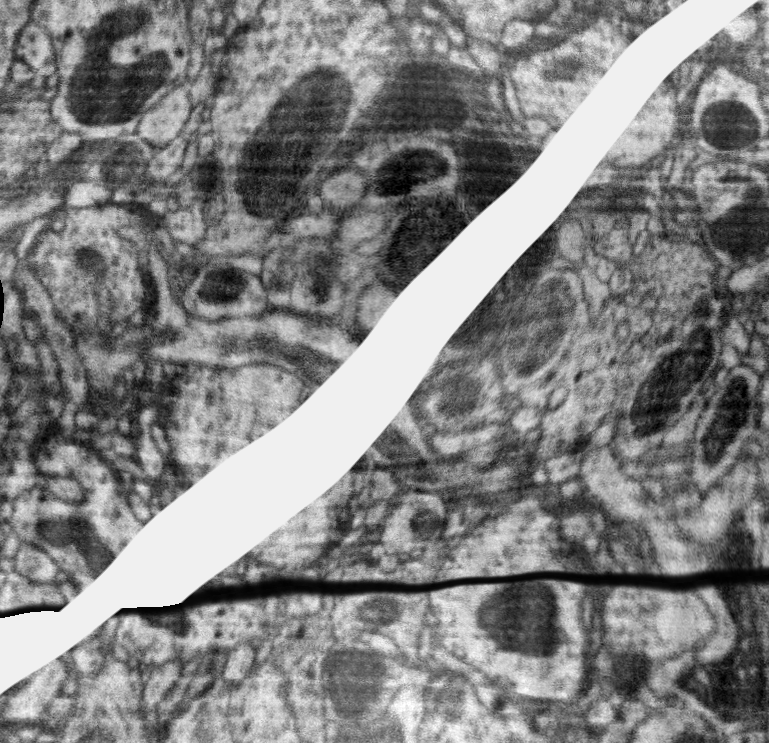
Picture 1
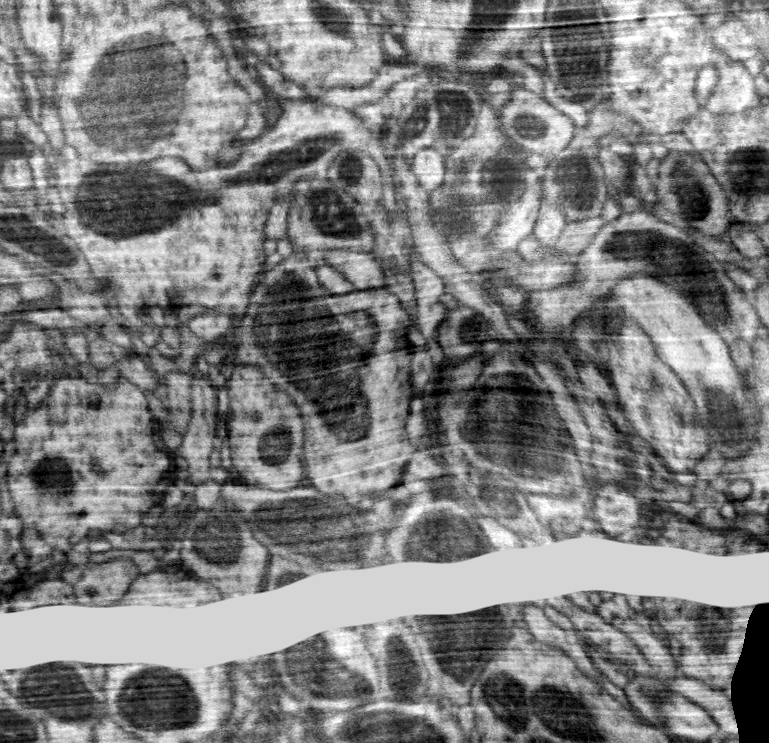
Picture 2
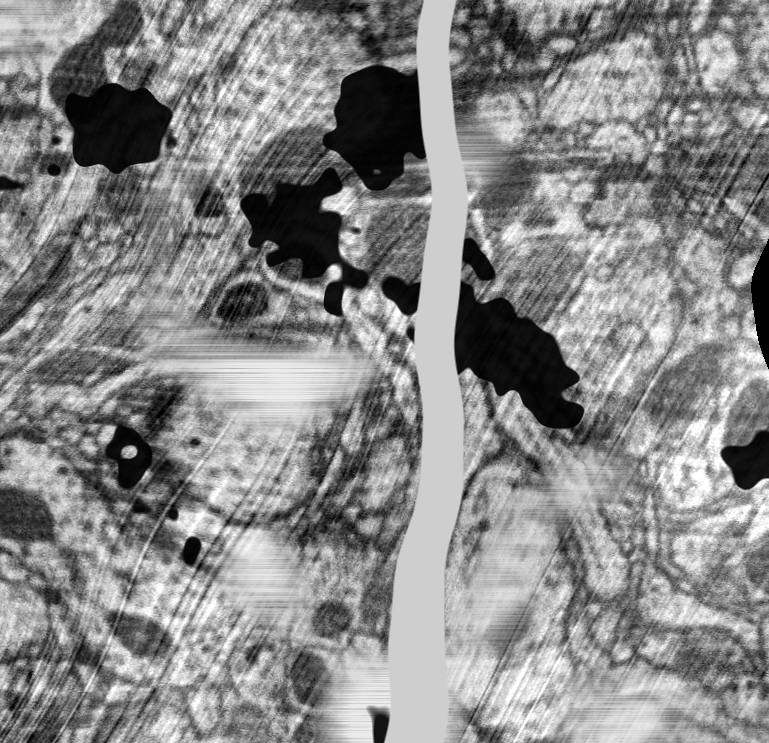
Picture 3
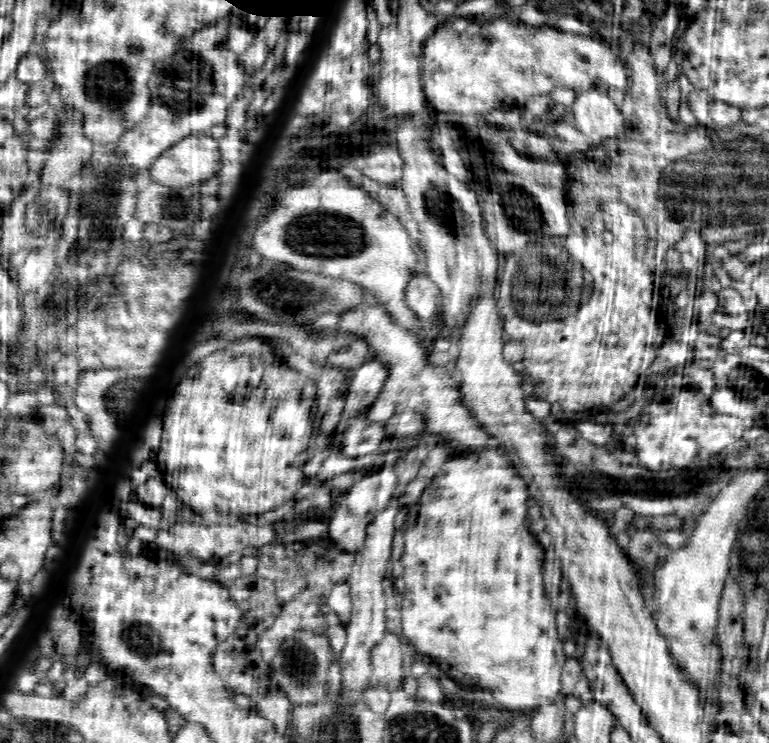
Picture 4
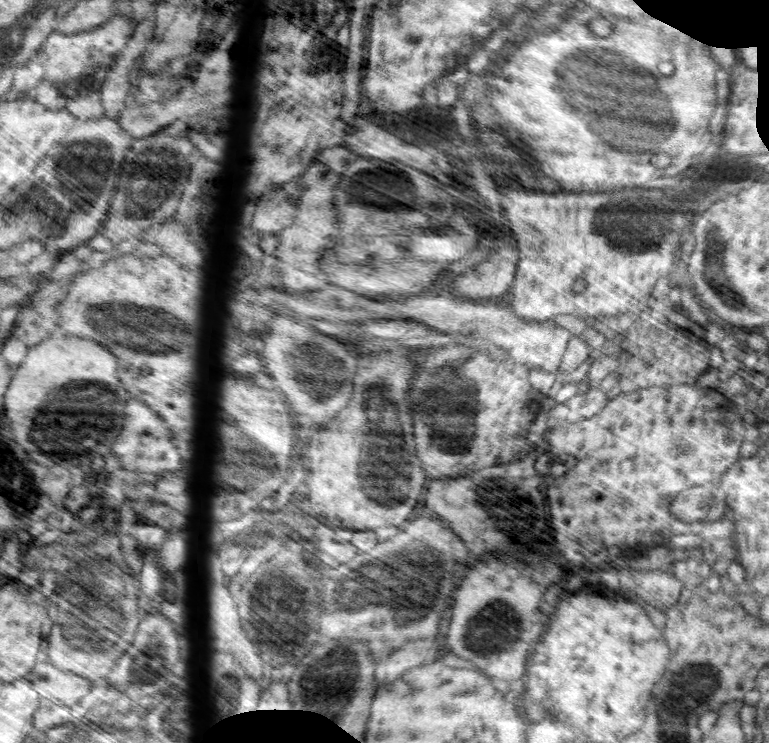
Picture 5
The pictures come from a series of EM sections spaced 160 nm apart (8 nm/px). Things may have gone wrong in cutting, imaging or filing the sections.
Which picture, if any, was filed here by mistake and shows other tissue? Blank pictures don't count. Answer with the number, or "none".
none

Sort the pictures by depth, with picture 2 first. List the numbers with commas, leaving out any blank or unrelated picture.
2, 5, 1, 3, 4

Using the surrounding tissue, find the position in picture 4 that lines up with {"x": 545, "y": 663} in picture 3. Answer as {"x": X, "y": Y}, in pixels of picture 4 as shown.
{"x": 530, "y": 630}

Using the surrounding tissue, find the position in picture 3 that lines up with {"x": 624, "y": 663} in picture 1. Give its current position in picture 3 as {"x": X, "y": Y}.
{"x": 608, "y": 664}

